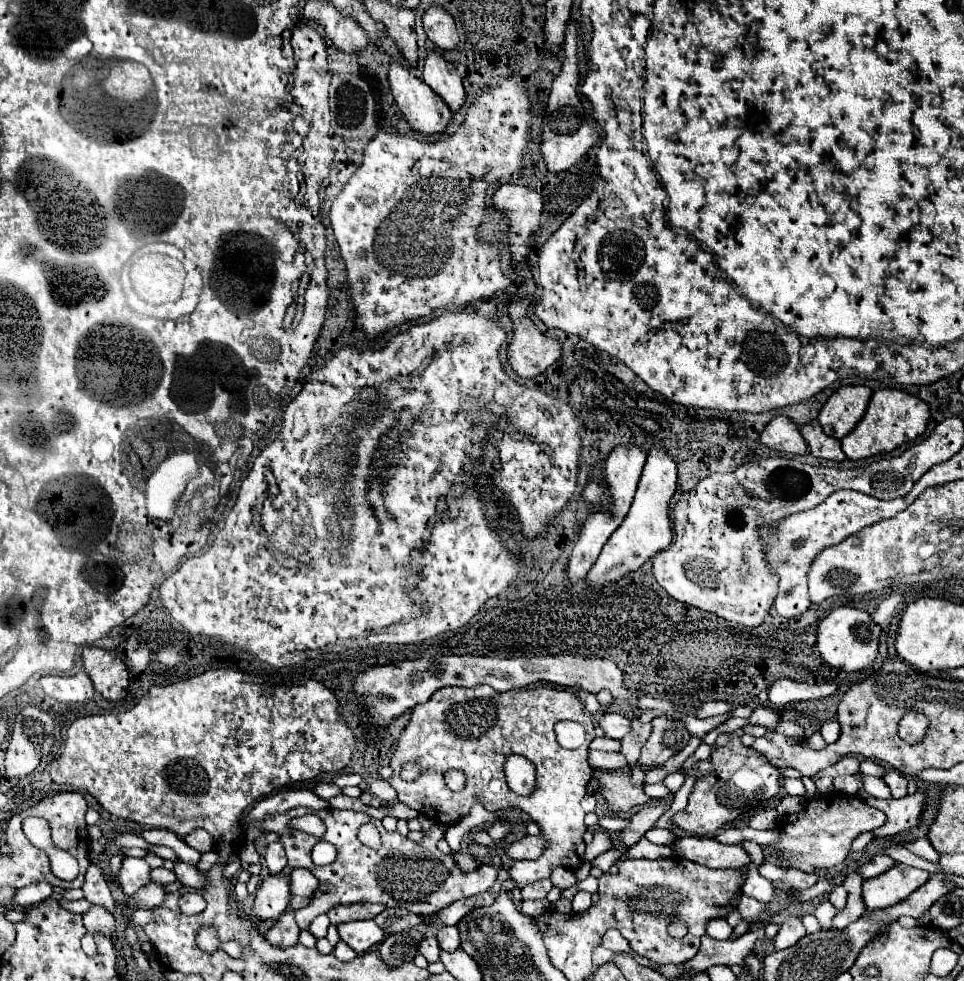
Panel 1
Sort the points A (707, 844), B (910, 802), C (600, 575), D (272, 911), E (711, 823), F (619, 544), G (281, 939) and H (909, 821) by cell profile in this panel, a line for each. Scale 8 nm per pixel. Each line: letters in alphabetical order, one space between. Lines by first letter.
A
B H
C F
D
E
G

